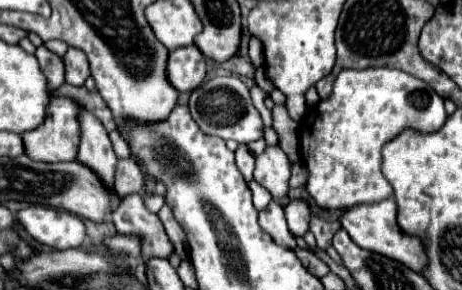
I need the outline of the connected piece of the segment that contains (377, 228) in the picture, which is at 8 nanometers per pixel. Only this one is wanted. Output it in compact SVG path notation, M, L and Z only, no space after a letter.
M387 198L383 202L377 204L361 204L361 206L353 206L349 208L343 218L341 218L343 228L349 232L351 240L371 252L379 252L391 260L397 260L401 264L405 264L407 268L411 268L413 272L423 274L423 270L427 268L427 252L423 242L419 240L419 236L411 236L407 232L403 232L397 224L397 204L393 198Z

